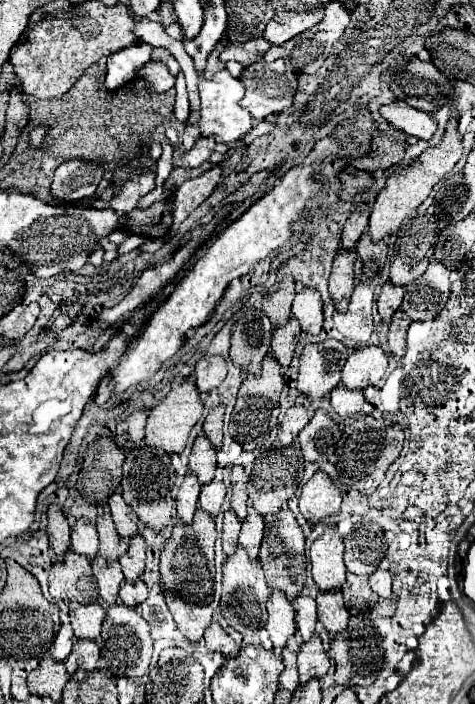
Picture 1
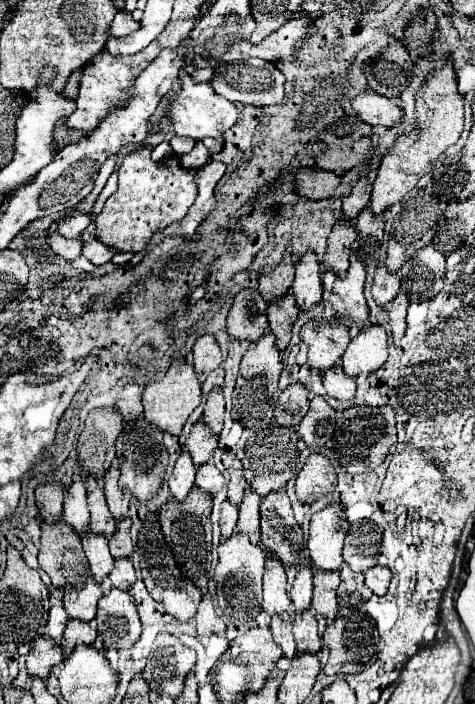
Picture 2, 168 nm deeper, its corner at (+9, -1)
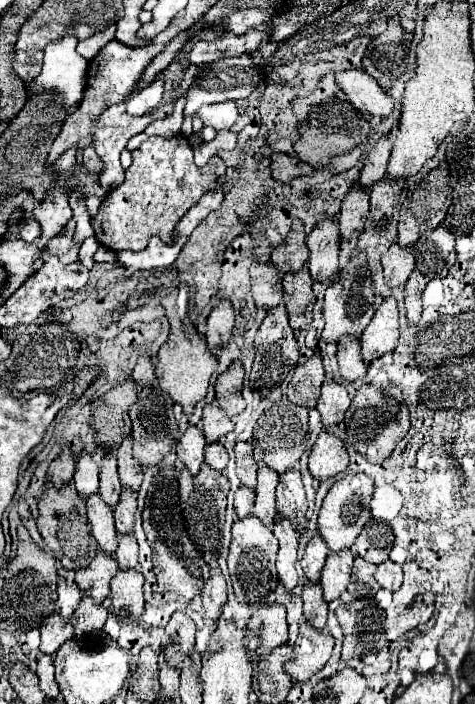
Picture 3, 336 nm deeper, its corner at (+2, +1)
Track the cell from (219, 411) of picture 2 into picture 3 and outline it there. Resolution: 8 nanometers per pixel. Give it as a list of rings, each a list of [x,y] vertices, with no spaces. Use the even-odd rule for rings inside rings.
[[[235,360],[223,374],[219,374],[219,378],[215,380],[215,388],[217,388],[217,402],[223,408],[225,414],[229,414],[231,418],[237,416],[239,412],[245,410],[245,400],[241,396],[243,390],[243,382],[245,382],[245,368],[239,360]]]

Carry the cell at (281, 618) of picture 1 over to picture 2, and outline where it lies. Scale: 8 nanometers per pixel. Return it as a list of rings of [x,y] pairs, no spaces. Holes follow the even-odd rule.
[[[266,558],[264,572],[264,602],[262,610],[272,618],[280,616],[290,608],[290,598],[286,592],[286,572],[276,558]]]

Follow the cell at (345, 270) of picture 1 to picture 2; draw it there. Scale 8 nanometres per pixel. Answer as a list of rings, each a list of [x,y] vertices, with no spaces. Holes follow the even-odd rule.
[[[338,220],[328,236],[328,250],[324,254],[324,268],[332,270],[336,276],[346,276],[350,244],[356,240],[356,230],[352,224]]]

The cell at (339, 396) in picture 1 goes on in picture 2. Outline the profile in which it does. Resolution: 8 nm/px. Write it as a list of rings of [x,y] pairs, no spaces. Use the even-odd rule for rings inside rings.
[[[334,366],[330,370],[326,370],[326,374],[322,376],[322,384],[326,388],[326,394],[340,400],[340,402],[348,402],[354,400],[356,394],[356,382],[352,378],[346,378],[342,374],[340,366]]]

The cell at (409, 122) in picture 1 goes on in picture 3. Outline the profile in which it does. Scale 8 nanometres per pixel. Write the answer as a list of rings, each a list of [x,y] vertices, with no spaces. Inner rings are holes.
[[[361,68],[343,70],[335,74],[335,82],[347,94],[349,102],[371,116],[391,116],[393,98],[383,92],[383,88]]]

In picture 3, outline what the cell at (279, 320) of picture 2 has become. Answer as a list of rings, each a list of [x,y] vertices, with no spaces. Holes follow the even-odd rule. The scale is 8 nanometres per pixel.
[[[303,264],[299,272],[287,272],[283,276],[283,302],[289,308],[289,324],[295,330],[307,328],[313,320],[313,278],[309,274],[309,266]]]

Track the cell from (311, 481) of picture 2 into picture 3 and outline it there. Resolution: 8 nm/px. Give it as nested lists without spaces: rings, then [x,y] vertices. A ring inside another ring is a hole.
[[[323,430],[317,436],[317,442],[313,444],[309,454],[311,474],[319,480],[333,478],[341,474],[347,466],[349,466],[349,454],[347,454],[345,442]]]

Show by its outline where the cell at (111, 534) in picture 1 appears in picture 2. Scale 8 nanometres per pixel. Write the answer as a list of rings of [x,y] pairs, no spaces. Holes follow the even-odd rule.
[[[98,482],[98,488],[94,492],[88,494],[88,508],[90,508],[90,530],[94,534],[102,534],[106,538],[114,536],[116,530],[116,522],[106,506],[106,498],[104,498],[104,490],[102,484]]]

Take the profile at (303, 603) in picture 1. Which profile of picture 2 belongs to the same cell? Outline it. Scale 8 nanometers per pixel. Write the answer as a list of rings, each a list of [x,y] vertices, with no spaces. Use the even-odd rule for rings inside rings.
[[[310,568],[298,570],[290,590],[290,598],[296,608],[296,614],[302,614],[310,608],[310,600],[312,600],[312,570]]]

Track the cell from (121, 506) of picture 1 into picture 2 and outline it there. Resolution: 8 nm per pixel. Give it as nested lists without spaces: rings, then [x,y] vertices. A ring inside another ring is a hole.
[[[108,470],[104,476],[104,494],[106,494],[106,504],[110,512],[114,514],[114,520],[122,520],[128,514],[128,502],[130,494],[128,490],[118,488],[118,476],[120,470]]]

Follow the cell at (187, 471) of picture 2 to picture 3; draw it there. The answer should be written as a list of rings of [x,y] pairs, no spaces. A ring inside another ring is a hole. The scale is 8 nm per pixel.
[[[189,426],[177,444],[177,454],[183,460],[183,464],[189,468],[191,474],[199,472],[199,466],[203,462],[205,444],[207,442],[205,442],[205,436],[199,426]]]

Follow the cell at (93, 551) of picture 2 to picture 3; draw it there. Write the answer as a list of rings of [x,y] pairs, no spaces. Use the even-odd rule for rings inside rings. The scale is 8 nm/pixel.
[[[99,492],[89,496],[87,516],[93,526],[93,536],[97,538],[101,550],[113,554],[117,550],[117,530],[115,530],[115,522],[113,522],[113,508],[103,502]]]

